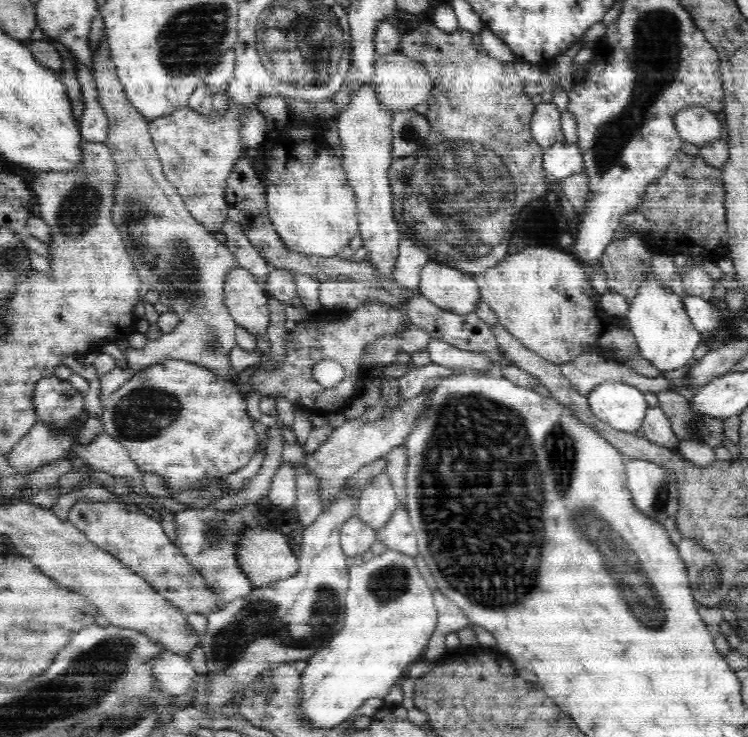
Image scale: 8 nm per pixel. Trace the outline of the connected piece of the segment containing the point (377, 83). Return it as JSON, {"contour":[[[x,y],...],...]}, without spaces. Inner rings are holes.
{"contour":[[[400,50],[396,53],[377,56],[375,62],[375,73],[371,78],[373,94],[376,96],[377,104],[385,108],[387,112],[391,110],[405,110],[418,106],[428,98],[428,81],[430,80],[428,72],[424,72],[420,64],[409,60]]]}

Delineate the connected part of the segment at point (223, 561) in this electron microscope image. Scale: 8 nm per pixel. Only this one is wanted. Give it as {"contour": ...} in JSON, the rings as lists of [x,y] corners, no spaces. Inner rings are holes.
{"contour":[[[246,503],[239,509],[218,510],[214,507],[186,509],[175,513],[174,524],[176,545],[192,562],[192,565],[207,581],[207,586],[215,591],[223,602],[230,603],[238,598],[246,598],[252,592],[253,584],[237,564],[235,544],[237,534],[244,523],[258,522],[262,510],[257,503]]]}

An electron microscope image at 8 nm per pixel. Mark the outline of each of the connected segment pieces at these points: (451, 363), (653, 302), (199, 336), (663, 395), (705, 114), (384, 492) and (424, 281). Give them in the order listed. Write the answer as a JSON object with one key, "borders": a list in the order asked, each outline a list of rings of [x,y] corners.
{"borders":[[[[432,339],[427,348],[431,362],[449,368],[468,369],[469,371],[490,371],[497,368],[497,364],[486,358],[481,352],[466,352],[446,341]]],[[[650,273],[638,287],[634,300],[630,302],[626,324],[632,331],[642,358],[649,360],[660,372],[676,370],[694,362],[694,350],[705,337],[690,321],[683,298],[672,293],[668,284],[662,285],[656,273]]],[[[106,35],[102,36],[96,52],[92,54],[92,71],[98,103],[102,104],[108,115],[108,136],[104,144],[112,153],[118,175],[110,222],[118,229],[140,275],[141,291],[158,290],[159,299],[152,304],[155,311],[159,314],[176,313],[179,320],[172,332],[158,339],[148,339],[140,350],[125,346],[123,351],[128,370],[134,374],[165,359],[179,359],[206,367],[230,381],[238,390],[239,387],[231,379],[238,371],[231,366],[229,359],[231,350],[237,346],[237,324],[225,306],[224,278],[232,267],[238,267],[240,263],[221,237],[208,233],[195,220],[185,208],[183,199],[166,179],[149,133],[149,120],[140,114],[125,95],[111,59]]],[[[664,389],[656,396],[679,443],[682,440],[699,440],[712,449],[724,447],[724,440],[728,440],[724,433],[725,417],[700,415],[692,411],[690,401],[675,391]]],[[[703,106],[682,108],[673,118],[675,134],[685,142],[702,148],[708,142],[720,140],[722,124],[716,113]]],[[[382,472],[370,478],[370,482],[364,486],[356,506],[356,516],[376,531],[384,526],[396,506],[397,496],[393,484],[389,476]]],[[[431,260],[421,270],[418,289],[421,296],[440,309],[455,314],[475,313],[482,300],[473,273]]]]}

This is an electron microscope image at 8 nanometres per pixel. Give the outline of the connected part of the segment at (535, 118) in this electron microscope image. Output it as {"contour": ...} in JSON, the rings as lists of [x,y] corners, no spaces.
{"contour":[[[539,103],[534,108],[530,120],[531,135],[544,149],[556,142],[556,134],[560,132],[559,108],[552,103]]]}

